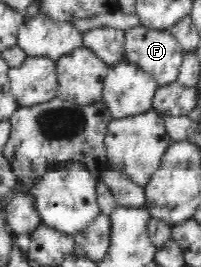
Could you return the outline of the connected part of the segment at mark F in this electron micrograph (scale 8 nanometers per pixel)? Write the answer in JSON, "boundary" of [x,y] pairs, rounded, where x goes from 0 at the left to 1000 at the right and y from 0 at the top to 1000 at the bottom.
{"boundary":[[[687,94],[617,124],[617,217],[736,270],[791,322],[881,303],[915,187],[841,112]]]}

